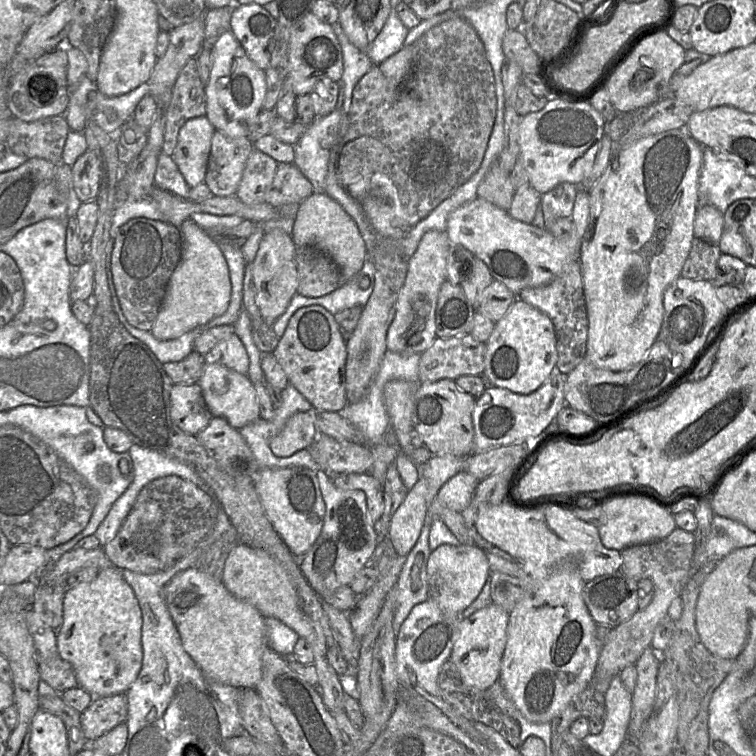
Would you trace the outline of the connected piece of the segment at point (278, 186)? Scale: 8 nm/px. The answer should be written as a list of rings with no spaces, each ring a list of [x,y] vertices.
[[[293,162],[278,163],[264,198],[266,203],[280,207],[286,204],[300,204],[313,193],[313,186]]]

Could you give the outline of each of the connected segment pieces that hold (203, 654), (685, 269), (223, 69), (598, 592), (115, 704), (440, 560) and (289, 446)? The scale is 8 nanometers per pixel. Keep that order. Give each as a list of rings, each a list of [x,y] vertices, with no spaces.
[[[193,567],[176,573],[162,592],[185,651],[208,682],[256,688],[262,678],[262,655],[268,647],[266,618],[253,605],[230,593],[222,580]]]
[[[694,238],[691,249],[681,270],[681,276],[693,280],[712,281],[718,277],[718,260],[721,256],[718,245],[711,244],[699,238]]]
[[[231,30],[222,33],[212,45],[212,65],[204,86],[205,116],[215,128],[232,138],[248,137],[254,119],[262,110],[266,93],[265,71],[259,69],[246,55]]]
[[[621,569],[586,582],[582,597],[596,624],[615,627],[630,619],[638,610],[637,582],[627,577]]]
[[[125,694],[94,697],[91,704],[80,713],[80,722],[87,741],[94,741],[118,724],[126,722],[127,711]]]
[[[442,544],[431,551],[427,564],[429,598],[450,614],[462,614],[481,592],[490,574],[486,552],[475,545]]]
[[[315,409],[292,415],[283,429],[270,441],[270,449],[286,457],[308,448],[316,436]]]

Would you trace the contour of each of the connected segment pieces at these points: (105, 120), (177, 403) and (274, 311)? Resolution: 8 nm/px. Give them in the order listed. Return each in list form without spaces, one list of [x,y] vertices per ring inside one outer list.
[[[84,76],[75,86],[74,91],[68,93],[69,101],[64,117],[70,131],[83,133],[87,126],[94,124],[107,134],[116,134],[122,124],[133,117],[136,105],[148,93],[149,85],[146,82],[123,95],[107,97],[98,90],[96,82]]]
[[[198,383],[173,384],[170,391],[170,418],[179,429],[196,436],[212,417]]]
[[[278,228],[266,232],[260,241],[251,268],[256,303],[262,319],[271,325],[286,311],[292,297],[297,293],[298,273],[292,236]]]

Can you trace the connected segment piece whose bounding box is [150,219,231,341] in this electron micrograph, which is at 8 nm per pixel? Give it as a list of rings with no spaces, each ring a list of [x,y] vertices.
[[[186,219],[179,228],[183,238],[182,256],[170,277],[165,296],[150,332],[158,340],[173,340],[207,324],[222,315],[228,308],[231,298],[231,281],[226,259],[217,243],[192,219]]]

